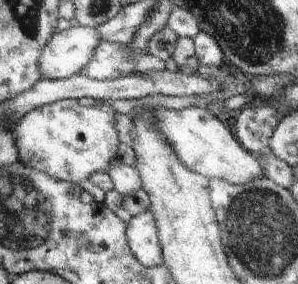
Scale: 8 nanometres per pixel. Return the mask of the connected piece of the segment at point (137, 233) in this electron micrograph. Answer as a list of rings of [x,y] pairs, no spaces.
[[[151,210],[134,216],[127,224],[127,235],[132,252],[145,267],[165,265],[163,244],[160,242],[159,224]]]

